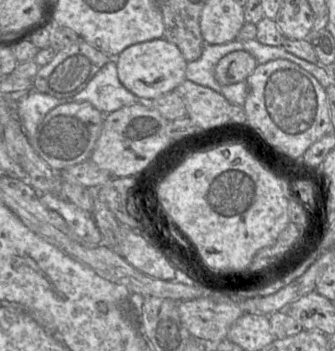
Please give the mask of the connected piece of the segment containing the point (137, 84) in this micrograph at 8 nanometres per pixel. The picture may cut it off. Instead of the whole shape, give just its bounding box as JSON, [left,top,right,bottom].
[116,37,188,101]

